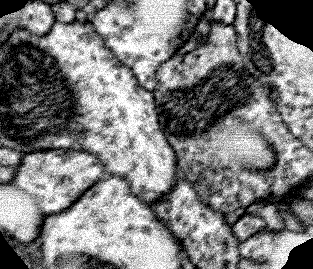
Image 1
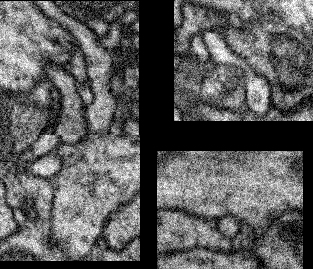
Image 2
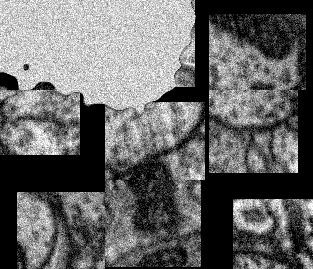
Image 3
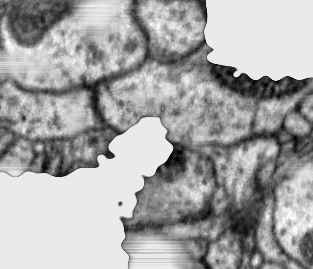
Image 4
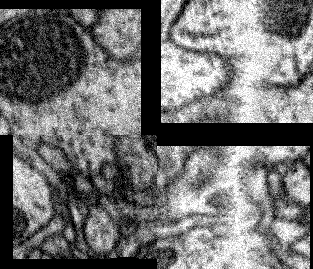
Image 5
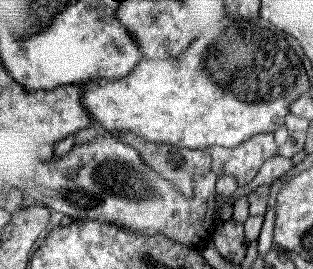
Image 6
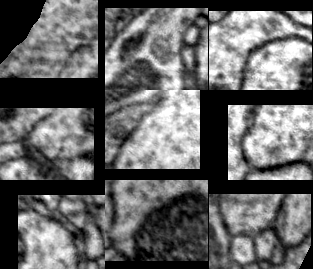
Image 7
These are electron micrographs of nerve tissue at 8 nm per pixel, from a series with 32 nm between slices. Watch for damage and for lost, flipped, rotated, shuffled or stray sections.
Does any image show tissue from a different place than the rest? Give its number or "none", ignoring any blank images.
2

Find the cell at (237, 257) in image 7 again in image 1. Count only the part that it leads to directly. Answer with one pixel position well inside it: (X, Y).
(7, 156)

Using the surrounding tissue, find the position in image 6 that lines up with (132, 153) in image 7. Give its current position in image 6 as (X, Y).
(189, 135)

